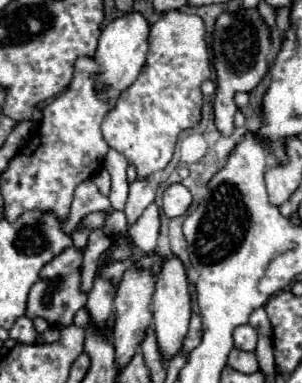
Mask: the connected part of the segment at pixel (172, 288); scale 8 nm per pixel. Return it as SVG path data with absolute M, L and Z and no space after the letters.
M169 256L165 258L165 266L161 266L161 274L157 274L157 290L153 294L153 324L161 356L165 360L171 360L181 350L181 342L189 326L189 316L191 316L191 296L185 266L177 256Z

